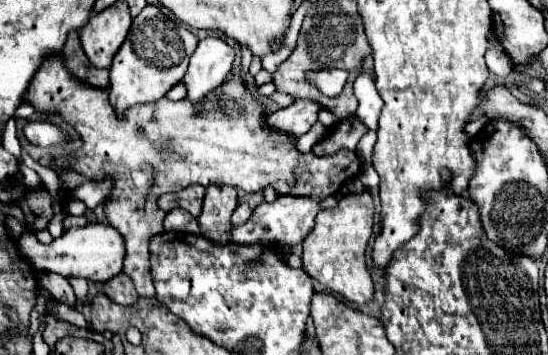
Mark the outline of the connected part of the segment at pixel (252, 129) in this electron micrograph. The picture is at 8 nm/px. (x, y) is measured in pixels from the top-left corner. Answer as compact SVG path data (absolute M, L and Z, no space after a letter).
M49 54L37 74L33 76L27 92L23 94L23 102L31 104L37 112L59 114L67 124L75 128L83 146L81 150L55 158L53 164L63 170L75 170L91 180L103 180L109 176L113 180L111 196L105 202L105 214L109 224L121 232L125 238L125 268L123 272L131 276L139 296L155 296L155 288L149 274L149 240L163 232L163 218L165 212L157 208L157 198L165 192L183 190L191 184L201 186L235 186L243 188L245 192L253 194L265 190L273 182L273 190L279 196L311 196L317 202L325 200L327 196L335 194L347 180L355 178L361 172L361 158L355 152L339 150L331 154L331 158L317 158L313 152L303 154L295 148L295 138L285 138L285 134L273 134L269 126L265 126L265 108L263 104L247 90L243 78L239 74L229 74L225 82L201 102L201 110L183 98L173 102L169 98L161 98L149 106L133 106L125 114L117 116L117 112L109 106L109 92L107 90L93 90L93 86L85 86L85 82L77 82L69 70L65 70L65 62L61 62L61 54Z

